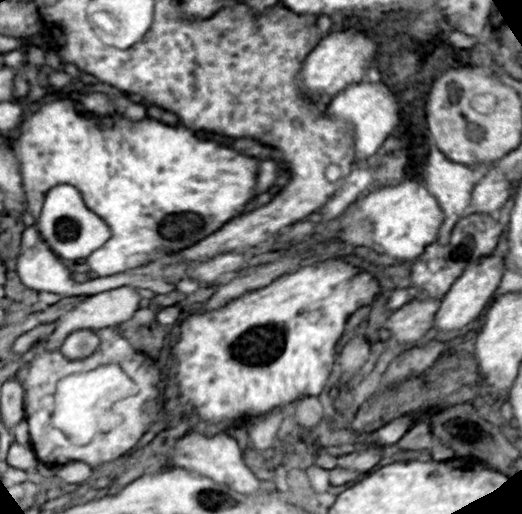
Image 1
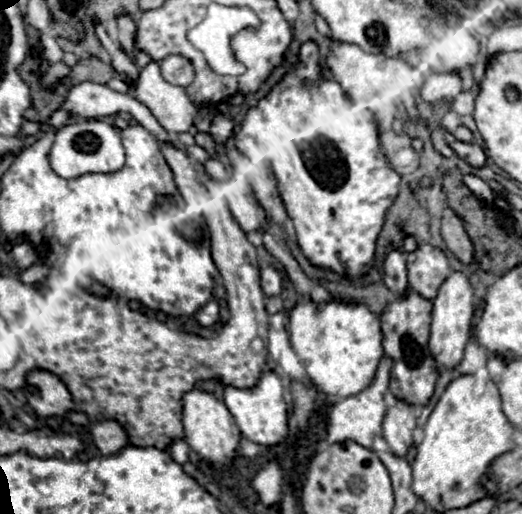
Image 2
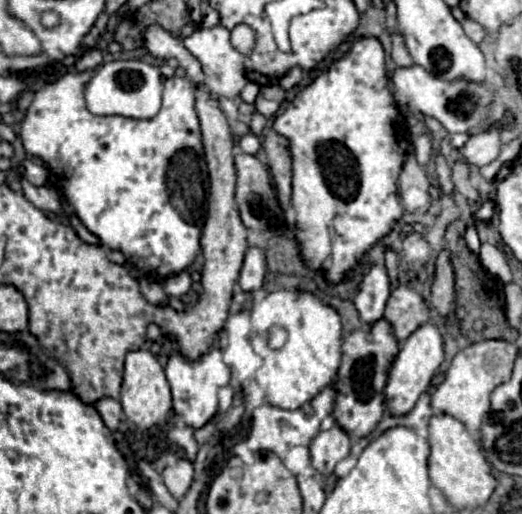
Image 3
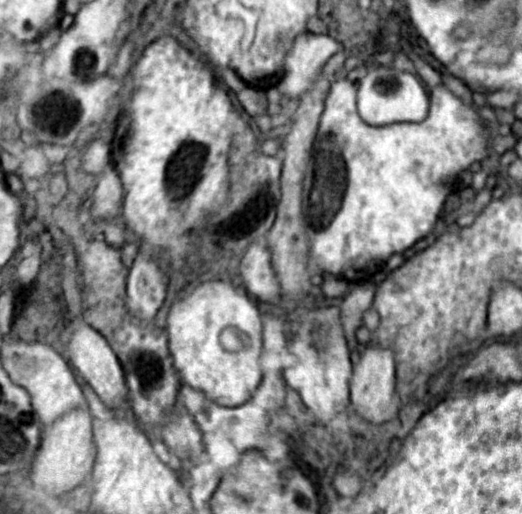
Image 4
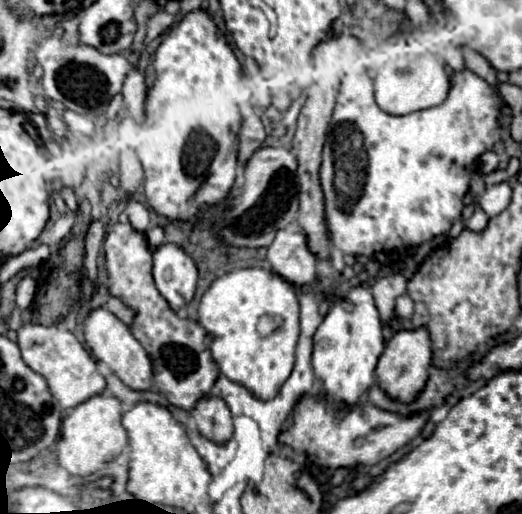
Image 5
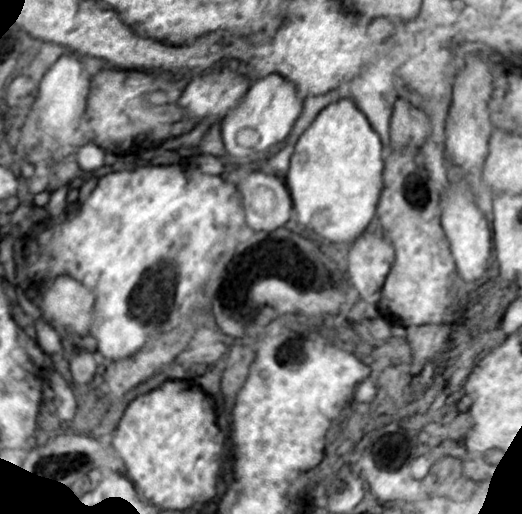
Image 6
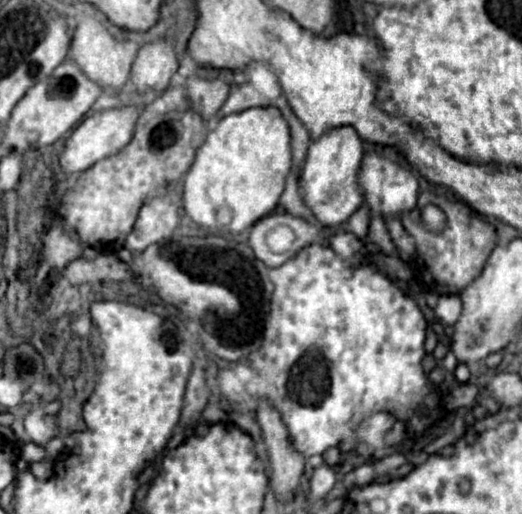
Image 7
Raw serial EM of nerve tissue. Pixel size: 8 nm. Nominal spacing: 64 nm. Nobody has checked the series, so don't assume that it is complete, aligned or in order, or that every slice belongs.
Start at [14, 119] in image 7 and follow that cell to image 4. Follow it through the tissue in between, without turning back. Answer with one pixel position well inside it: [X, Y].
[35, 367]

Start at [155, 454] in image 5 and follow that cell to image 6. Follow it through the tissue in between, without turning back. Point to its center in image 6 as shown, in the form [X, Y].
[467, 130]

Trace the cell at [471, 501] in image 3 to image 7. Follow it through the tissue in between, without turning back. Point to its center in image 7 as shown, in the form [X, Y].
[107, 61]

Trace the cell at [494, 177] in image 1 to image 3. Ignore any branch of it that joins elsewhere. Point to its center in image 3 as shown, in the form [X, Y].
[330, 446]

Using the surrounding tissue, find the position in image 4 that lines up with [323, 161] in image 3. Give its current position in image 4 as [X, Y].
[201, 164]

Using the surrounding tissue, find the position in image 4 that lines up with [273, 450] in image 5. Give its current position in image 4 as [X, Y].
[252, 451]

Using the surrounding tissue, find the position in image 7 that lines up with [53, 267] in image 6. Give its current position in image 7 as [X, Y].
[405, 415]

